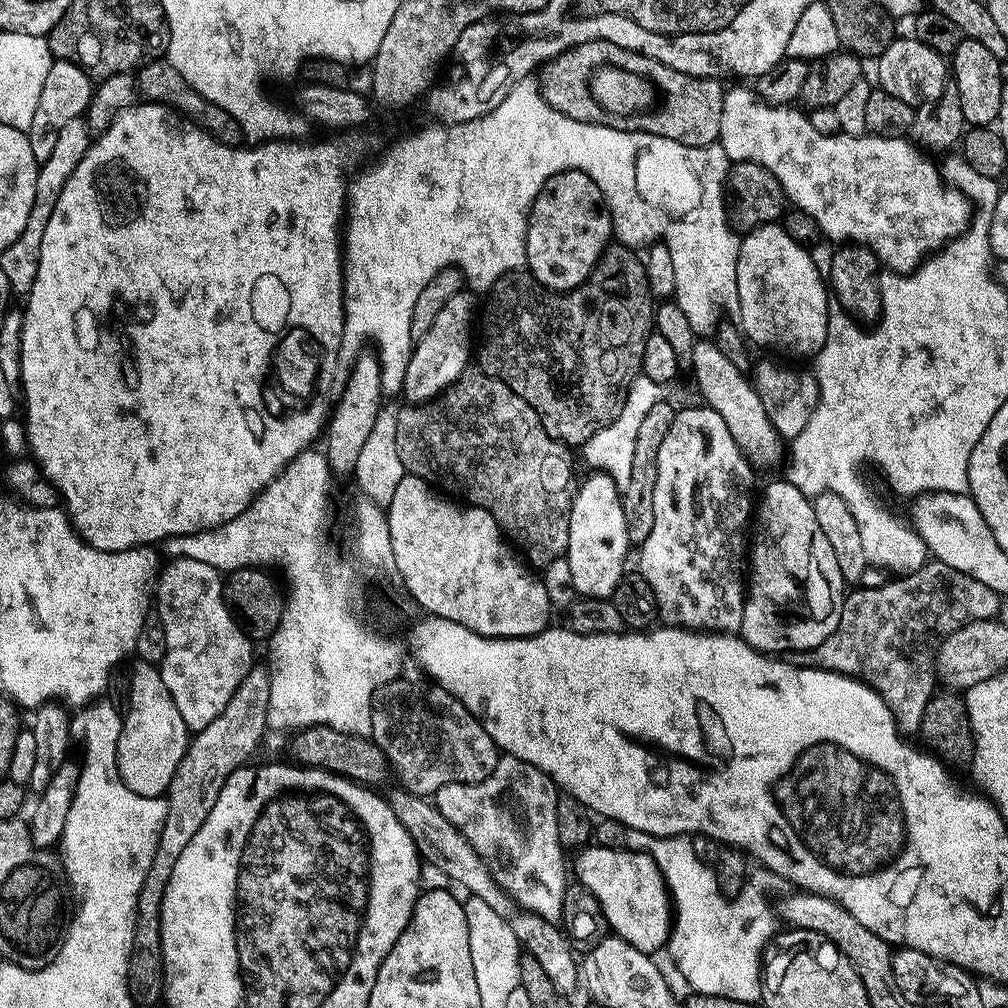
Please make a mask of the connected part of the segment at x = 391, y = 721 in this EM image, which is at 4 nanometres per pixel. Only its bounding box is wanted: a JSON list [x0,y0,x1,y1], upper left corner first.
[370,678,498,798]

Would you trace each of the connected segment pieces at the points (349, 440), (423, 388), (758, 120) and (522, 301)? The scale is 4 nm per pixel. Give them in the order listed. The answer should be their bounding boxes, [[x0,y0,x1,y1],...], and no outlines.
[[323,350,382,473],[402,290,478,404],[718,87,973,274],[474,242,654,446]]

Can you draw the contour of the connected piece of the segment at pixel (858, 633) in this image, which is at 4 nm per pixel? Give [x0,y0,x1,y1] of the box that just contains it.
[791,562,1001,737]

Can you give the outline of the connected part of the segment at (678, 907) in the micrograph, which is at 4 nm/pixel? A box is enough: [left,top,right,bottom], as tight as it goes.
[642,835,778,1006]

